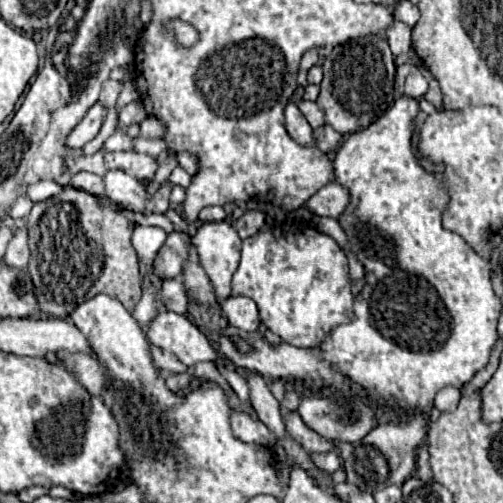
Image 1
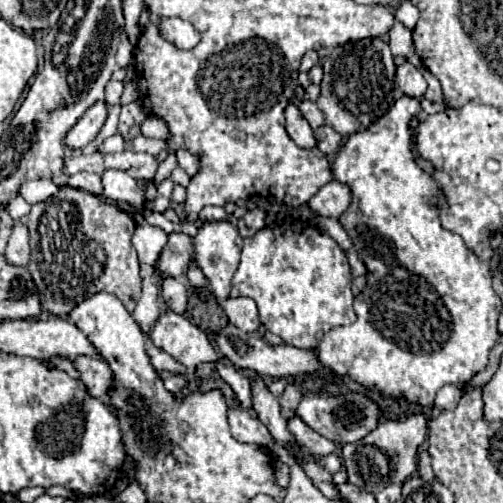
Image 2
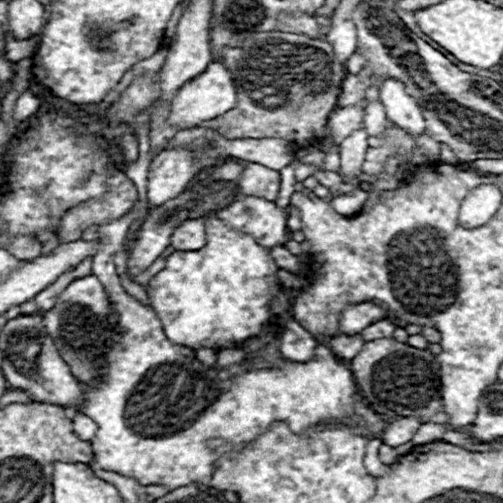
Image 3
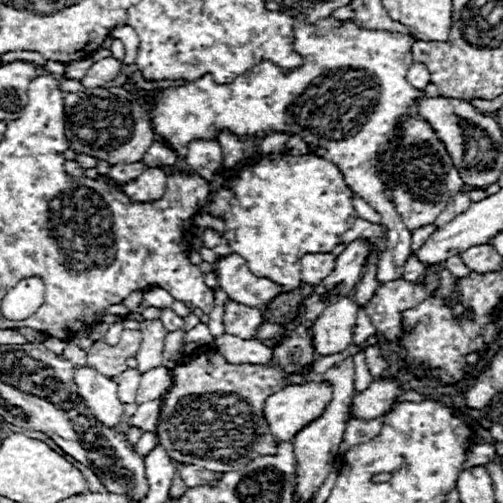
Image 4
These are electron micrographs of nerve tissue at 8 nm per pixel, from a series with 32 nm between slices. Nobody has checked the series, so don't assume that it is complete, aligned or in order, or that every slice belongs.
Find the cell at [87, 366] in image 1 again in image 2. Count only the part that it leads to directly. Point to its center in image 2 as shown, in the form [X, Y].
[96, 376]

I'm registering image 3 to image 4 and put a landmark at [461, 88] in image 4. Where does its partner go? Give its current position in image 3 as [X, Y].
[42, 415]

